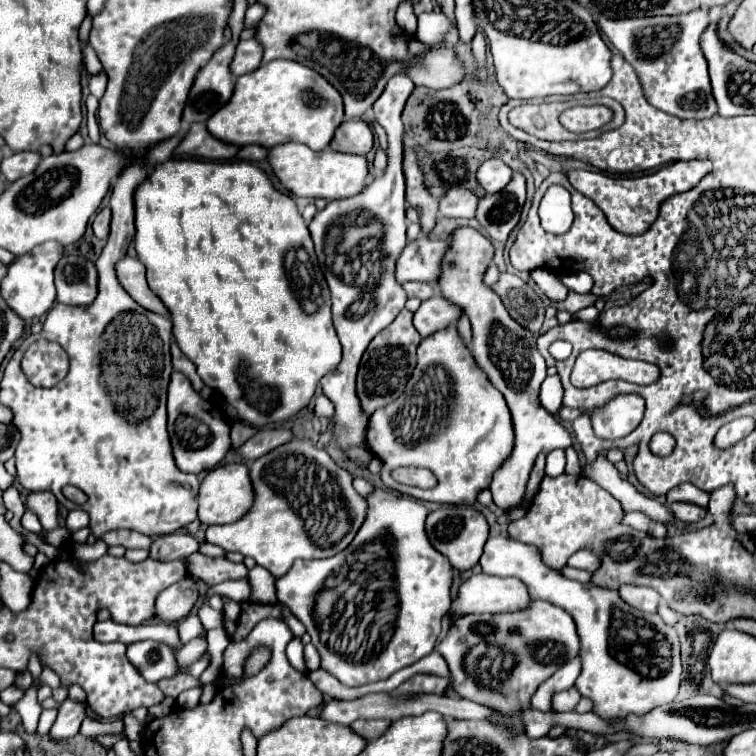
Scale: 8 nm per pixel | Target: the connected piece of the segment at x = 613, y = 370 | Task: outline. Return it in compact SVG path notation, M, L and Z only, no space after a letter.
M588 349L578 355L570 376L575 387L592 387L608 379L624 379L648 385L658 379L658 367L642 361L628 361L602 349Z

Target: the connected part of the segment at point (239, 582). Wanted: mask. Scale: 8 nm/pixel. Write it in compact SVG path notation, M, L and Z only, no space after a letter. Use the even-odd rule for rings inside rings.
M248 577L244 579L232 579L232 581L226 581L226 583L220 583L216 587L210 587L205 600L210 599L212 595L228 595L230 599L234 601L246 601L250 597L252 589L250 589L250 583L248 583Z

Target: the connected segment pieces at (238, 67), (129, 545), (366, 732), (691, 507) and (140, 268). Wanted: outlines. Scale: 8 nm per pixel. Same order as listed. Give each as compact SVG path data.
M256 39L240 41L238 47L236 47L234 61L232 61L234 77L256 71L260 67L260 63L262 63L262 55L264 55L264 51L262 51L262 47L260 47L260 43Z
M108 531L102 539L106 545L124 545L126 549L148 549L152 539L136 531Z
M360 719L360 721L354 721L350 727L358 735L372 741L372 739L378 739L390 727L390 723L392 723L390 719Z
M672 503L670 511L682 523L698 523L698 521L704 519L708 509L700 507L700 505L694 505L694 503Z
M124 257L116 263L116 275L120 285L128 291L128 295L142 305L148 311L160 313L160 315L168 315L168 309L164 307L164 303L158 299L158 295L148 287L146 283L146 269L144 265L136 259L136 257Z

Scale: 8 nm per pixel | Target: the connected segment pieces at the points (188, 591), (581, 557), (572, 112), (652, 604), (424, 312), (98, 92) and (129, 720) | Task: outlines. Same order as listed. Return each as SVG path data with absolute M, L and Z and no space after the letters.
M184 577L158 595L156 619L168 621L168 623L180 621L192 611L198 599L200 599L200 591L198 591L196 581L192 577Z
M582 549L582 551L574 553L568 559L566 565L576 567L576 569L584 569L584 571L596 571L598 569L598 559L596 559L596 555L590 549Z
M576 106L565 110L559 117L560 123L574 133L599 129L613 117L613 112L606 106Z
M624 585L618 589L620 597L630 605L636 607L644 613L656 613L658 603L660 603L660 595L650 589L650 587L636 587L636 585Z
M434 295L428 301L422 301L420 309L414 313L414 327L420 335L432 335L440 329L446 329L460 317L462 309L440 295Z
M98 73L98 75L92 75L90 81L88 81L88 87L90 87L90 93L96 95L96 97L102 97L104 95L104 89L106 89L106 73Z
M126 713L124 715L124 735L126 735L126 739L128 741L132 741L132 739L140 739L140 735L142 735L142 731L144 731L144 727L138 723L138 719L136 717L130 717L130 713Z

